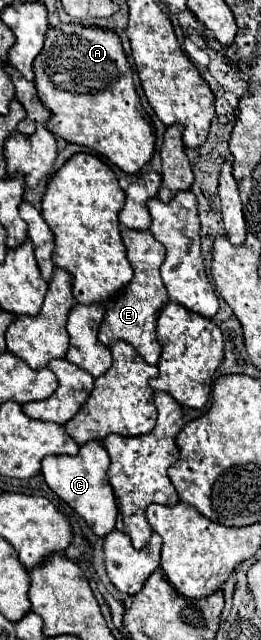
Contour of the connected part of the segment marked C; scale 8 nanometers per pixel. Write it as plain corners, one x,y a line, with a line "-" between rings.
99,441
85,443
77,455
55,455
43,459
43,477
47,485
75,511
79,513
85,523
93,529
97,537
105,537
109,531
115,529
117,519
117,503
113,489
107,481
107,469
109,469
109,457
105,447

